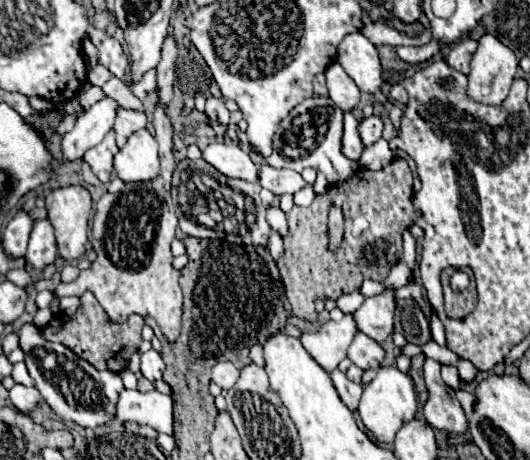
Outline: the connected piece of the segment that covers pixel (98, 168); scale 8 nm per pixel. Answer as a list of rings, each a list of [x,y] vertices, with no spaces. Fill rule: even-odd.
[[[108,132],[104,136],[104,140],[88,150],[84,154],[84,162],[88,162],[88,166],[92,168],[92,172],[98,176],[100,182],[110,182],[110,174],[112,174],[112,156],[116,152],[116,142],[114,142],[114,132]]]

